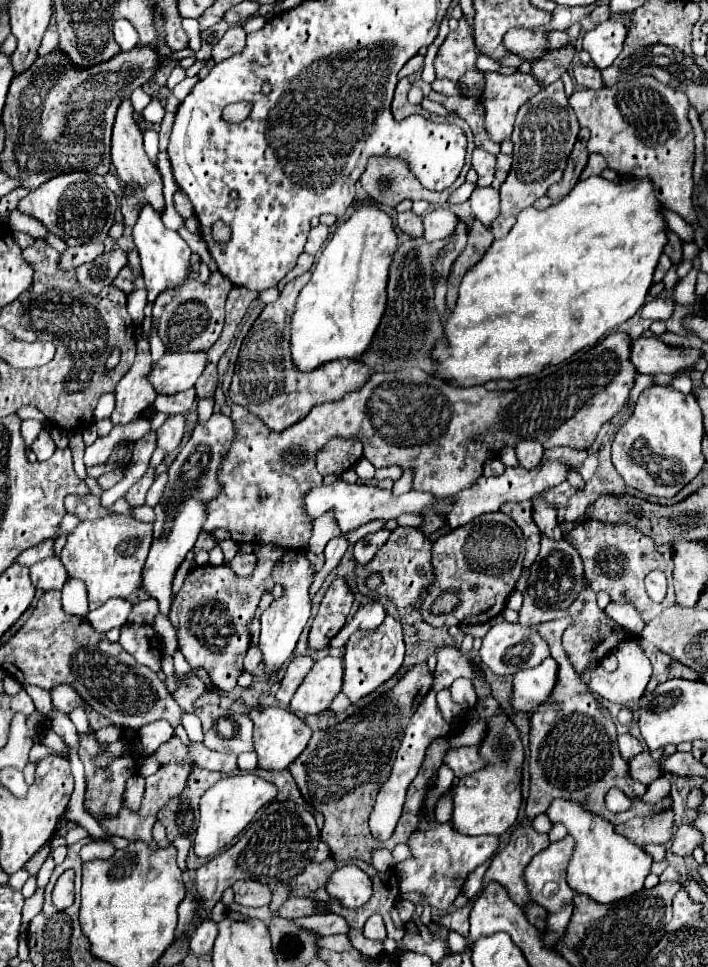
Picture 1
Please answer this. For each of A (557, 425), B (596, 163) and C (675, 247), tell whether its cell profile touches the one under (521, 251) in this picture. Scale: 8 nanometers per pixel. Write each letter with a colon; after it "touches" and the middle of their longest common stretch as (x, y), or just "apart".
A: touches (457, 384)
B: touches (590, 175)
C: touches (667, 241)

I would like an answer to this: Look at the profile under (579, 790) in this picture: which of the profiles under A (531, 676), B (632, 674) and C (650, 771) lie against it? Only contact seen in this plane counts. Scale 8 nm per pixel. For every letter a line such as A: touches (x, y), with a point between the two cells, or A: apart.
A: touches (555, 684)
B: touches (587, 687)
C: touches (633, 778)

